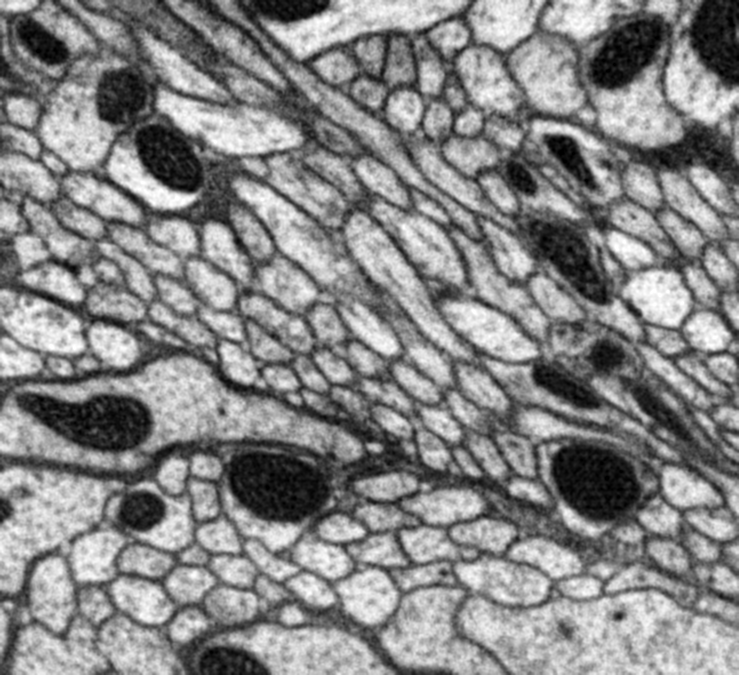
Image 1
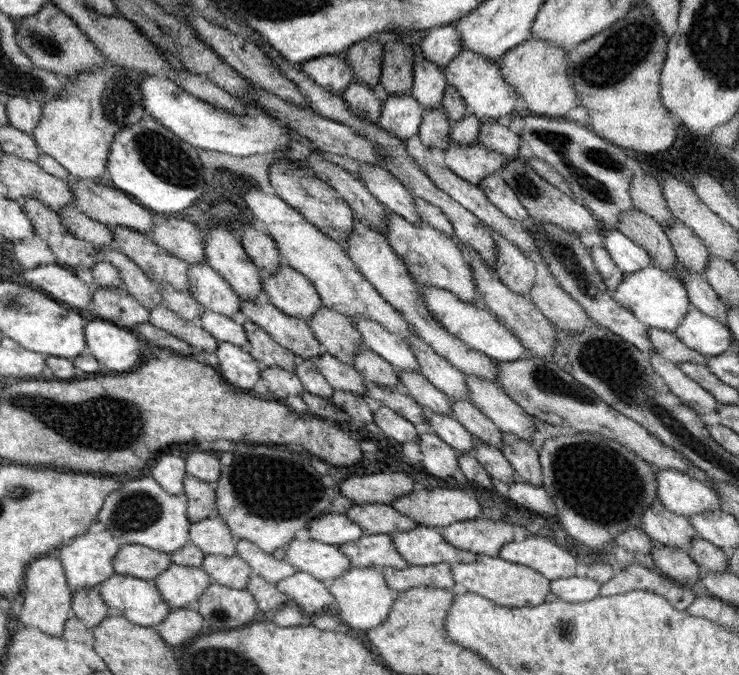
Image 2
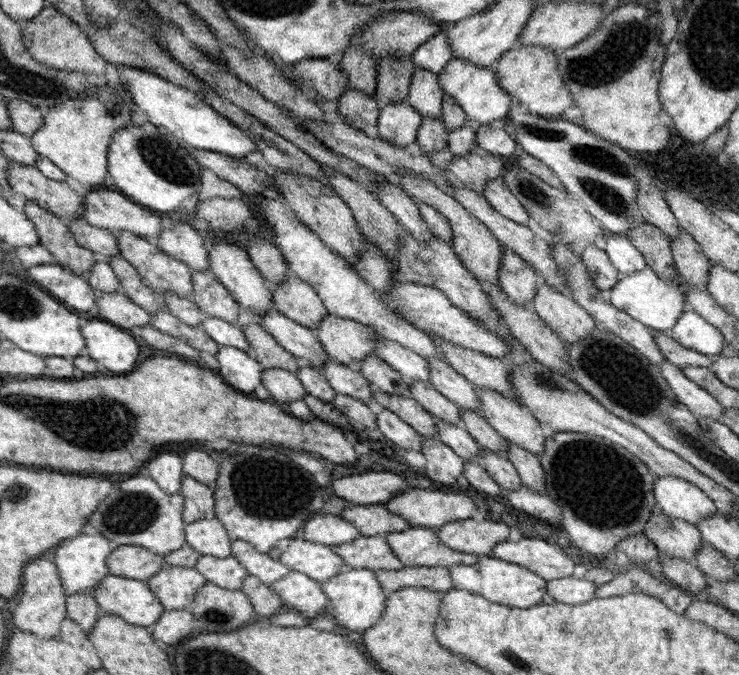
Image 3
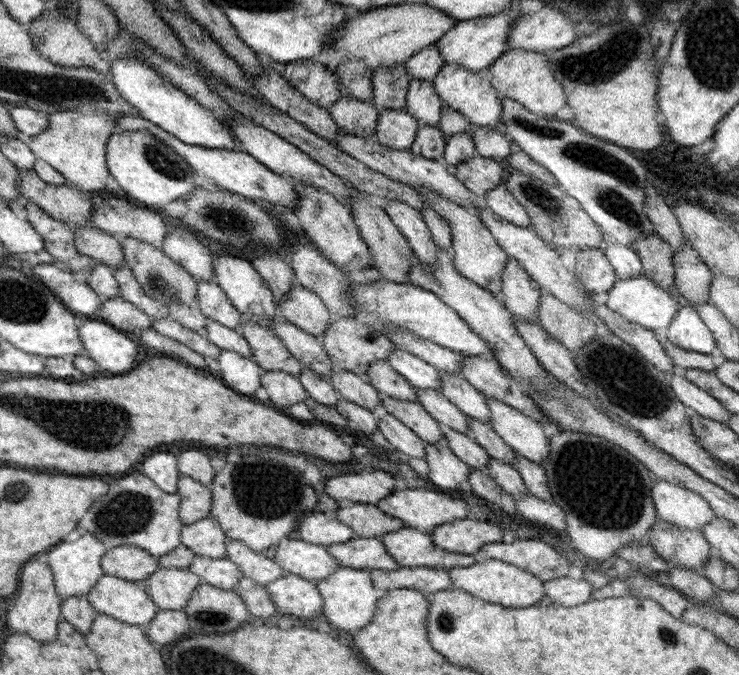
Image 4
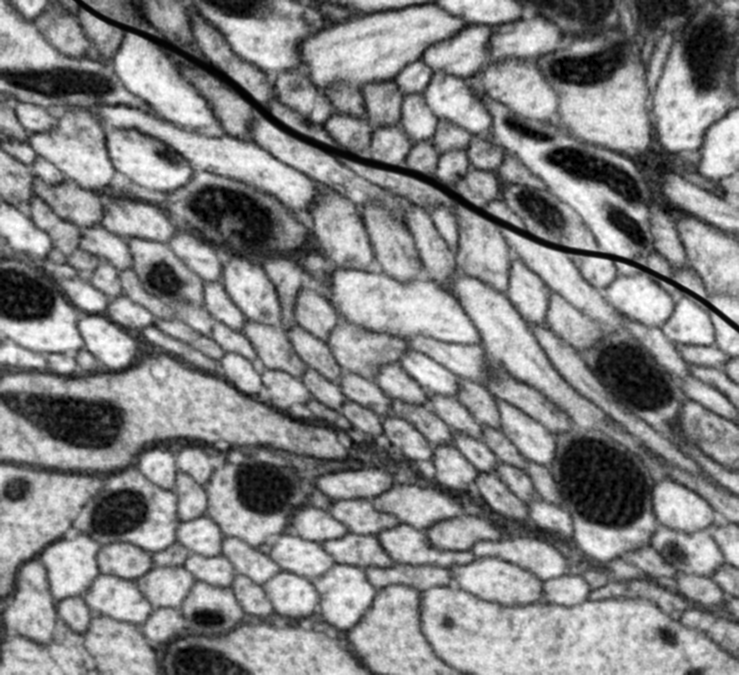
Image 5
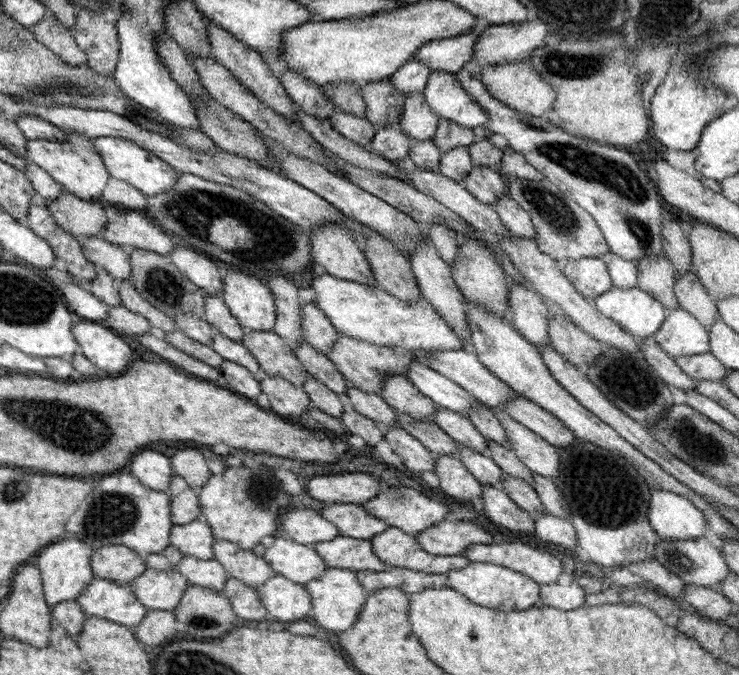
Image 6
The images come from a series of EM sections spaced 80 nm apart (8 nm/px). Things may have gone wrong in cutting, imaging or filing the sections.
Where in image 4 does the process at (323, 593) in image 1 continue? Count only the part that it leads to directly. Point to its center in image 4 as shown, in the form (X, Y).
(295, 597)

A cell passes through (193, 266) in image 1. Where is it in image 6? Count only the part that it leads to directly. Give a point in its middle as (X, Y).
(217, 313)

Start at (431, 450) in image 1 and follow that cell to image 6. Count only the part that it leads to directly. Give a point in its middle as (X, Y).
(456, 481)

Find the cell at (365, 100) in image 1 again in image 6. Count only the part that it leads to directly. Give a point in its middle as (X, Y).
(358, 129)

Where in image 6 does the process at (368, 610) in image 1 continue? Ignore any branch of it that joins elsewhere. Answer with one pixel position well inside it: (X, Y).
(337, 597)

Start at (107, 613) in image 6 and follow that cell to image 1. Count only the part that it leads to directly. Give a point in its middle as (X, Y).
(146, 600)

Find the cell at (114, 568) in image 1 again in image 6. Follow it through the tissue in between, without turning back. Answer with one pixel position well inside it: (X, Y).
(66, 567)

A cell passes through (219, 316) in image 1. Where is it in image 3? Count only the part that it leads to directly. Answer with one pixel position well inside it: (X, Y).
(225, 334)

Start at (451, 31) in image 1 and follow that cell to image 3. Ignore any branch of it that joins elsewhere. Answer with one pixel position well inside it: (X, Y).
(433, 55)

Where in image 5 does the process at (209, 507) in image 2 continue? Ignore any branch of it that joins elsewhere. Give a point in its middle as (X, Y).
(193, 503)

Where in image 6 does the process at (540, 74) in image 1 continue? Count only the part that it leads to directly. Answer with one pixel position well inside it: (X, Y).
(517, 85)

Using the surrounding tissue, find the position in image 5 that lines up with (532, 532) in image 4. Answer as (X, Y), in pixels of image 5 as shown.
(534, 528)

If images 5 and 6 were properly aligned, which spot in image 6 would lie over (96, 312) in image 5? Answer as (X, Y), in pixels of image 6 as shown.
(93, 317)

